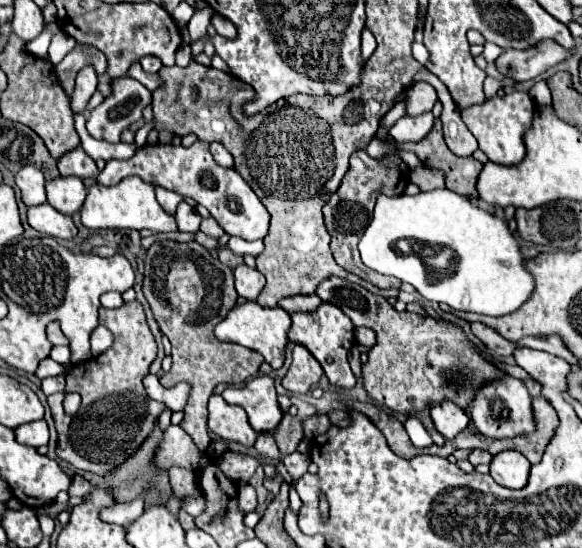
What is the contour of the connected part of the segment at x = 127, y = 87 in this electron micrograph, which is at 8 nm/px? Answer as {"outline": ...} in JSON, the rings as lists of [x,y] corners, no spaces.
{"outline":[[[125,76],[111,82],[113,94],[89,112],[87,132],[95,140],[119,142],[121,132],[141,118],[141,112],[151,104],[151,92],[137,80]]]}

